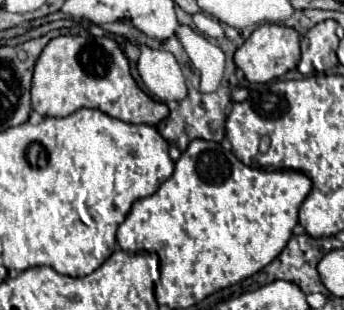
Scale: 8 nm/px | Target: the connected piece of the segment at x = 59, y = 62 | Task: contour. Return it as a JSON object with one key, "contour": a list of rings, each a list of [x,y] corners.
{"contour":[[[63,35],[49,41],[49,45],[43,49],[35,65],[33,83],[31,83],[31,105],[33,105],[33,111],[41,113],[43,117],[67,117],[77,109],[87,107],[87,109],[97,109],[109,117],[121,119],[125,123],[147,123],[147,125],[157,125],[169,115],[169,109],[165,103],[151,99],[139,89],[139,85],[131,77],[131,69],[123,49],[109,37],[85,39],[81,35]]]}

